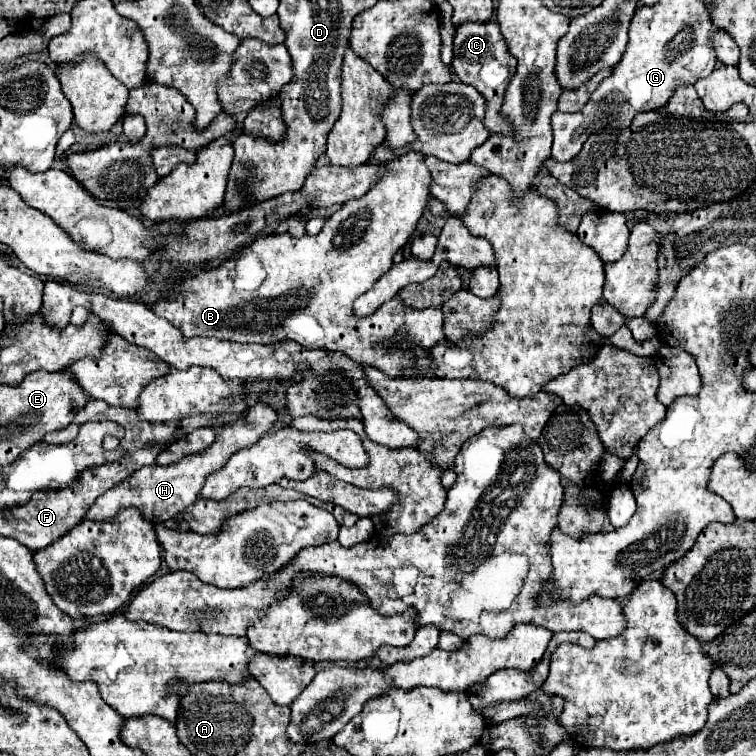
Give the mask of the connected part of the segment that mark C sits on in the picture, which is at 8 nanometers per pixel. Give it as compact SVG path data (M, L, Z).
M467 21L465 25L457 27L455 33L455 45L453 45L453 69L459 75L459 79L463 83L473 85L487 103L487 113L485 113L485 127L489 129L491 135L513 135L513 127L509 125L509 121L501 115L501 105L503 105L503 95L507 91L509 81L515 75L517 69L517 59L507 51L505 39L499 31L499 25L495 21L485 21L485 23L475 23L475 21Z

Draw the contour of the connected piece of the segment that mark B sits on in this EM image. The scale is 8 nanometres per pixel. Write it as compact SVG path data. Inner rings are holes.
M409 151L383 167L389 167L391 173L381 177L367 195L335 211L317 237L297 239L287 233L257 237L241 249L233 263L225 261L197 275L171 277L171 281L181 283L181 291L167 291L151 305L153 311L177 325L185 339L215 337L261 345L293 339L307 349L339 351L361 365L381 369L389 377L421 375L409 369L413 355L409 355L411 349L405 341L391 347L385 341L407 333L423 349L445 341L439 307L411 309L394 297L369 317L353 317L353 301L359 291L367 291L379 275L393 267L393 255L409 241L429 201L431 179L421 153Z

